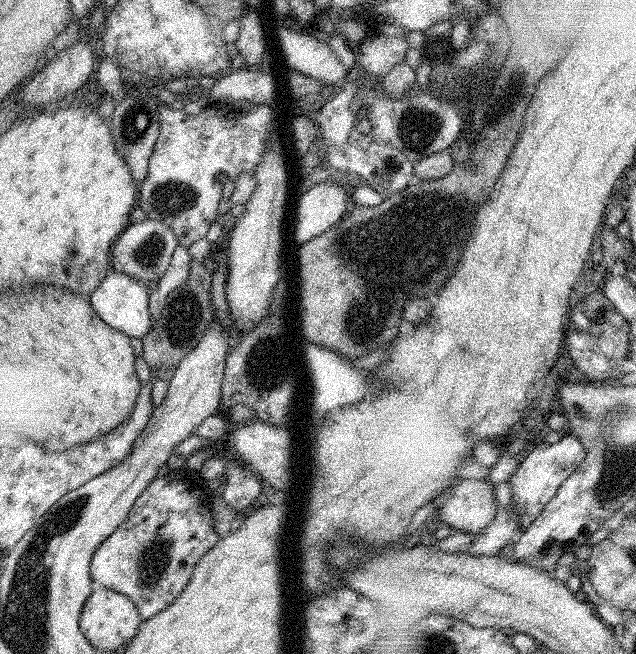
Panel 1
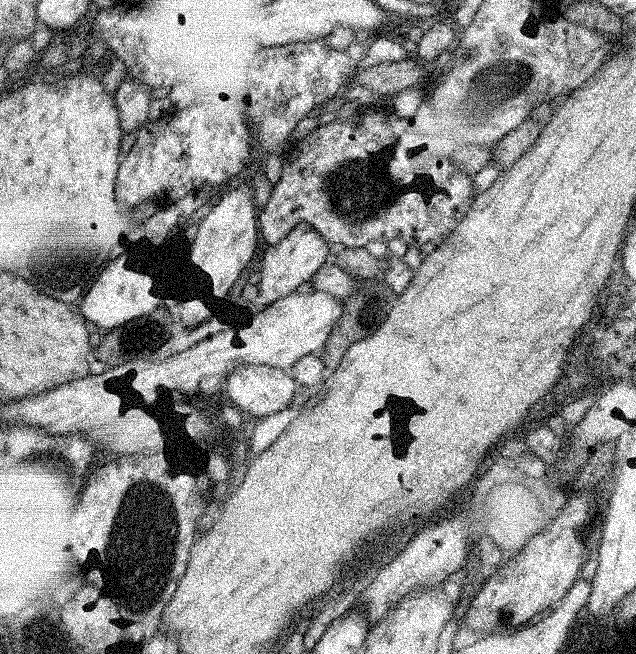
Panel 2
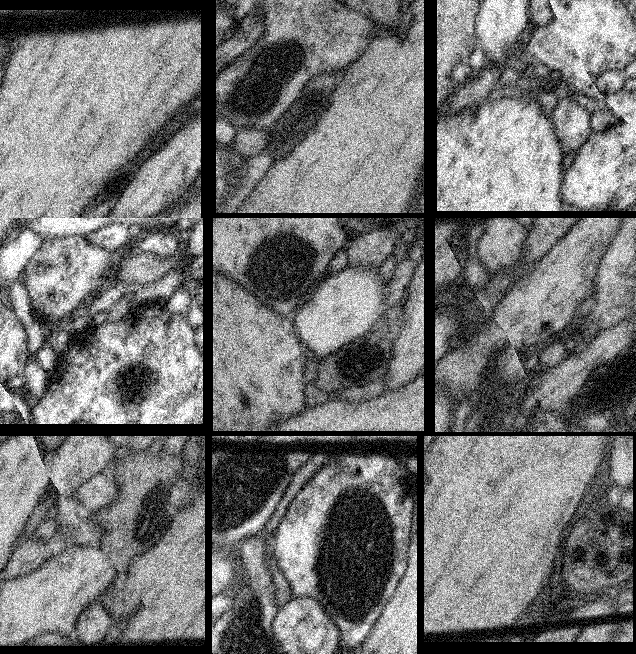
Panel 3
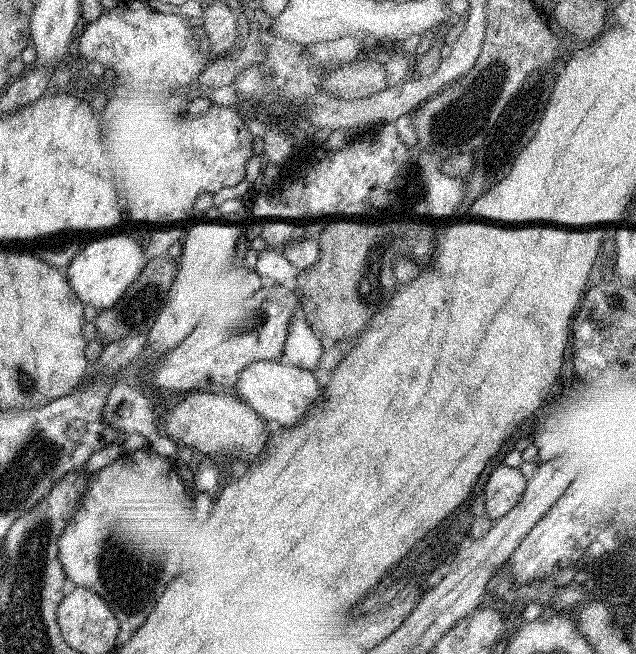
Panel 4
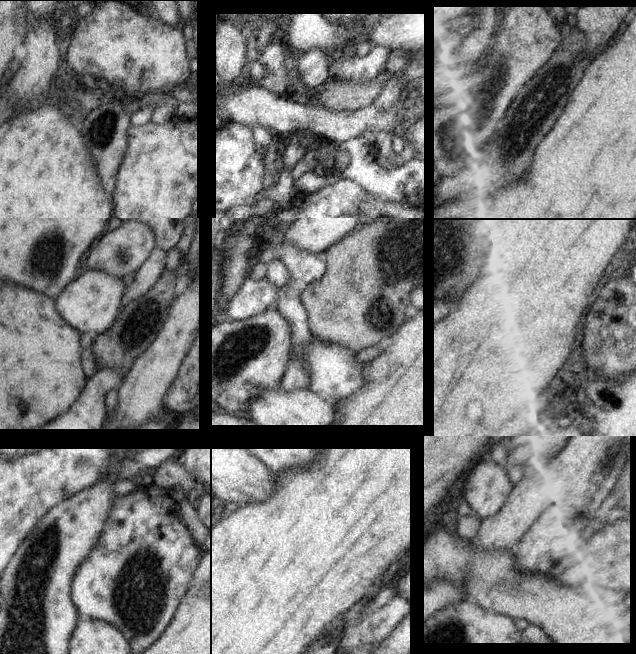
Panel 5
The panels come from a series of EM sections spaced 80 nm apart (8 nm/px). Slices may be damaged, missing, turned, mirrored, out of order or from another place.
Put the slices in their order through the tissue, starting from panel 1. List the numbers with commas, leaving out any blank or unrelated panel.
1, 5, 4, 3, 2

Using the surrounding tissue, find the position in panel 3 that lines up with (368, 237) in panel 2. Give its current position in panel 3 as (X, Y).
(147, 441)

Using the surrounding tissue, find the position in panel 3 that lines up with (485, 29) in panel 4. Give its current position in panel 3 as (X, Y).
(271, 15)

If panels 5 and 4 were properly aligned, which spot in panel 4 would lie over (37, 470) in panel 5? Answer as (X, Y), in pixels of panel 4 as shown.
(30, 437)

